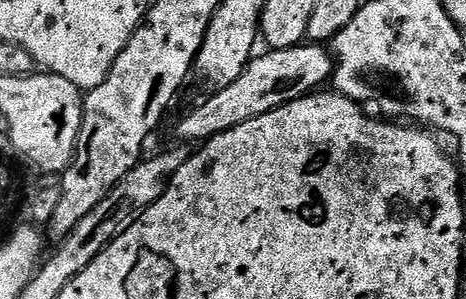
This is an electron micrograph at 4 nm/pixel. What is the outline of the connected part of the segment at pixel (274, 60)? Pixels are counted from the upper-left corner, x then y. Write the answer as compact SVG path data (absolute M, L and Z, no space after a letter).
M303 43L296 48L276 48L263 51L251 59L250 65L232 82L232 86L217 89L203 104L198 104L178 124L179 141L211 140L216 134L232 130L260 114L268 114L280 106L302 96L311 95L323 87L322 84L334 75L334 57L323 45Z

